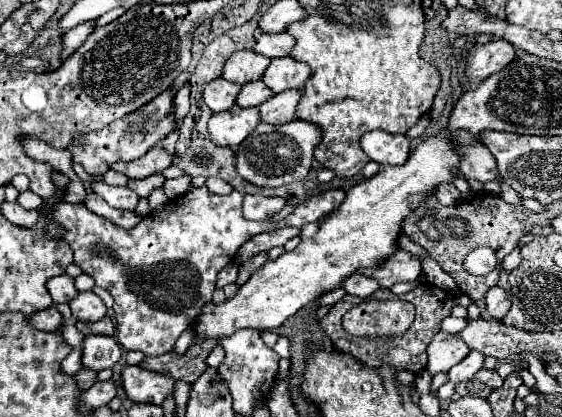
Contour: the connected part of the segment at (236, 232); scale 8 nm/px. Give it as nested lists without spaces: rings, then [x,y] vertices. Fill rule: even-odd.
[[[200,186],[200,188],[188,190],[182,198],[170,200],[162,210],[152,212],[152,216],[146,216],[146,218],[144,218],[138,226],[134,226],[132,230],[122,230],[120,226],[114,226],[108,218],[98,218],[92,210],[86,210],[84,204],[70,204],[70,202],[58,202],[58,204],[54,206],[54,222],[56,222],[60,228],[64,228],[62,240],[70,244],[70,248],[72,248],[72,252],[74,252],[74,264],[80,266],[84,274],[92,276],[92,278],[96,280],[96,286],[108,290],[108,292],[114,296],[114,312],[116,312],[116,328],[118,328],[116,338],[118,338],[118,342],[120,342],[126,350],[140,350],[140,352],[146,354],[146,356],[160,356],[160,354],[166,354],[166,352],[170,352],[170,350],[174,348],[178,336],[180,336],[180,334],[186,330],[186,326],[202,312],[202,306],[206,306],[206,304],[212,300],[212,292],[216,290],[216,276],[218,276],[218,272],[220,272],[226,264],[230,264],[230,262],[234,260],[238,248],[240,248],[248,238],[252,238],[254,234],[278,230],[278,228],[284,228],[284,226],[298,226],[298,228],[300,228],[300,226],[304,226],[304,224],[308,224],[308,222],[316,222],[318,218],[322,218],[324,214],[328,214],[328,212],[332,212],[336,206],[340,206],[340,202],[342,202],[344,198],[346,198],[346,192],[344,192],[344,190],[326,190],[326,192],[318,194],[318,196],[312,196],[310,200],[298,204],[296,210],[294,210],[292,214],[288,214],[286,218],[282,218],[280,222],[272,222],[272,224],[270,224],[268,220],[266,220],[266,222],[250,222],[250,220],[244,218],[244,214],[242,214],[242,194],[240,194],[238,190],[234,190],[234,192],[228,194],[228,196],[218,196],[218,194],[210,192],[206,186]]]

